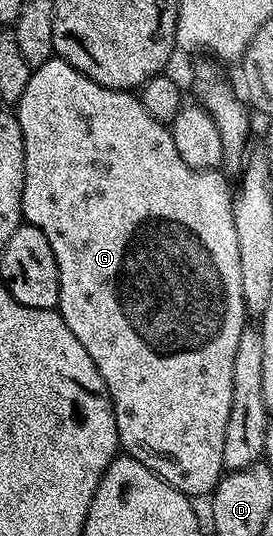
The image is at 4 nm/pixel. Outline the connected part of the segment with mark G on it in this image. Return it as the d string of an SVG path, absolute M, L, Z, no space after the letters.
M52 56L49 61L40 66L34 67L29 76L29 84L25 92L21 92L17 103L17 117L21 136L23 137L23 217L26 225L41 228L45 232L45 240L49 240L49 248L53 248L53 256L57 256L57 272L59 273L59 315L69 324L69 332L81 340L85 352L93 356L93 364L97 364L97 372L101 372L101 380L105 380L107 391L111 397L111 403L115 409L115 423L119 433L120 447L125 451L126 457L135 458L145 468L154 470L157 476L161 476L173 488L177 488L182 494L196 496L195 494L210 495L214 491L215 485L225 473L223 464L223 453L225 452L225 424L229 424L229 404L233 404L233 356L237 356L237 340L241 340L241 332L248 321L247 305L243 302L241 292L241 256L237 253L237 228L235 227L235 211L233 209L233 186L227 183L227 178L219 170L194 170L181 160L181 155L177 153L176 146L173 145L173 136L170 129L164 123L159 122L149 112L145 112L145 104L134 93L125 90L114 90L105 88L93 80L89 80L77 68L73 68L63 58Z

